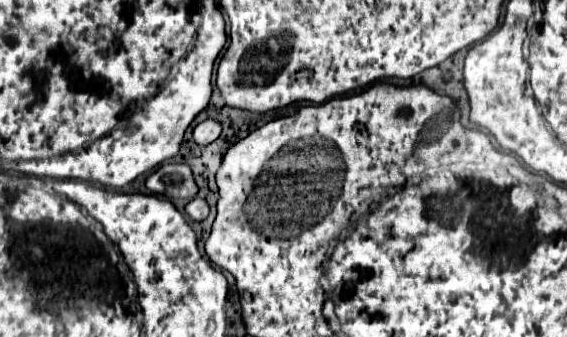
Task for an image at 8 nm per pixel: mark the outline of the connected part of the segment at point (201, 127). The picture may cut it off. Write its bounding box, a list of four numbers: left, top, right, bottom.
[192,118,222,146]

